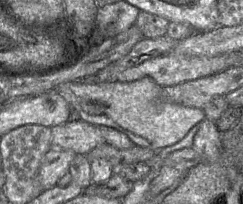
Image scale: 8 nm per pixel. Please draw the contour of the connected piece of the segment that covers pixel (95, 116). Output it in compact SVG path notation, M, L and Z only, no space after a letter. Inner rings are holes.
M150 77L133 82L82 83L71 81L56 86L57 91L75 110L80 119L94 126L108 126L126 134L135 145L159 151L180 141L189 130L205 118L201 108L169 102L162 98L162 86Z

